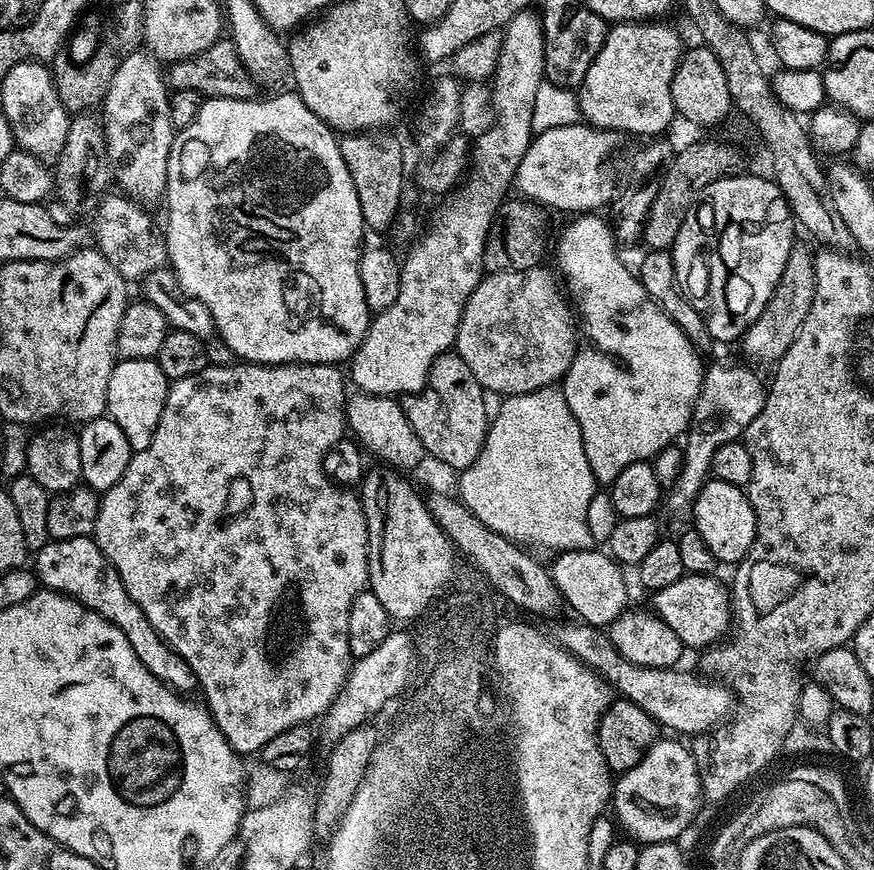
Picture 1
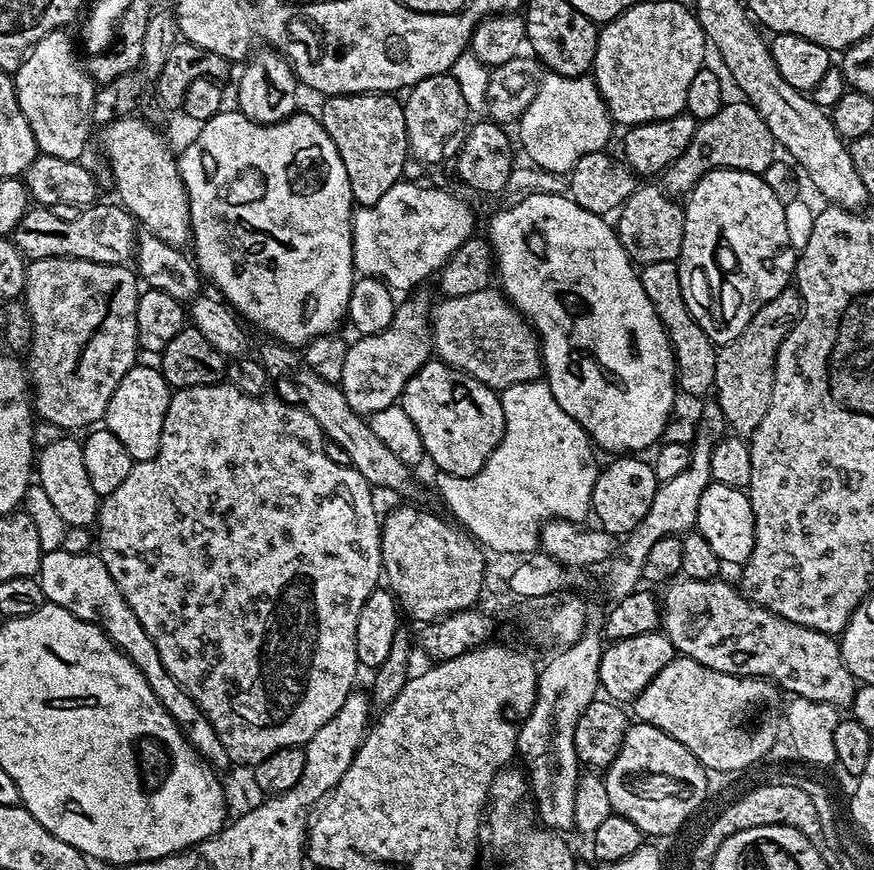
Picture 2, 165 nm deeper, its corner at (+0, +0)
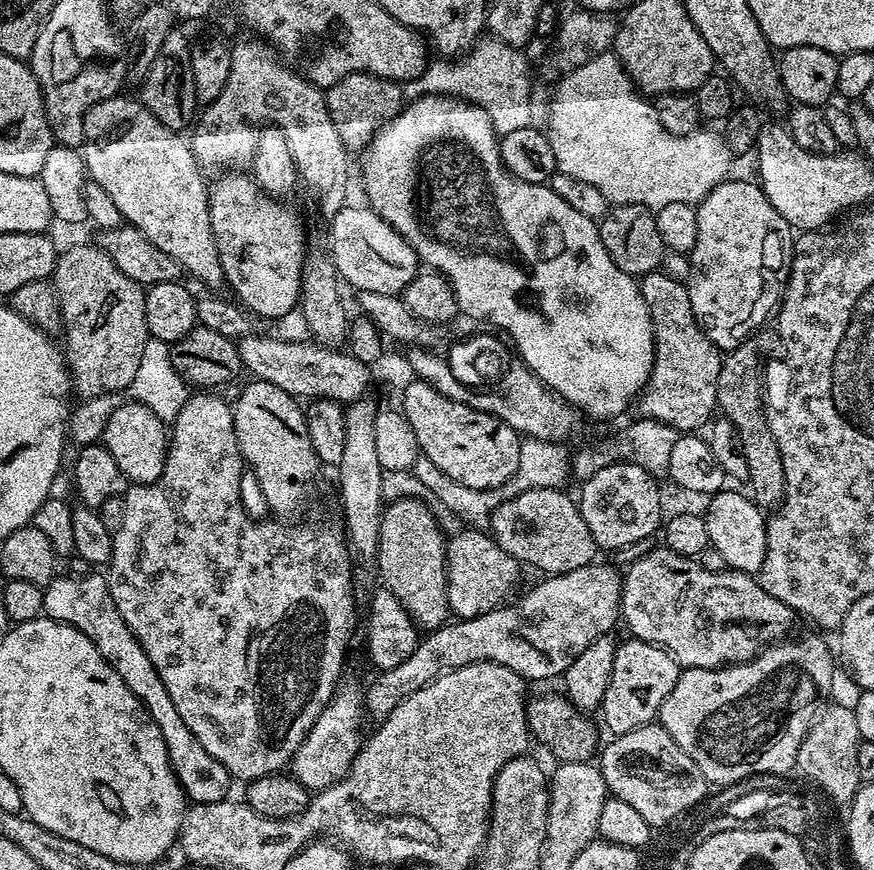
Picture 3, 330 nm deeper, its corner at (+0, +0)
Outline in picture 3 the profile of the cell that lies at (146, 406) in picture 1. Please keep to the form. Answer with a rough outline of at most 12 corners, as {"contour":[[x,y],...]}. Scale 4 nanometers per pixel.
{"contour":[[121,402],[102,443],[132,484],[149,484],[168,457],[165,421]]}

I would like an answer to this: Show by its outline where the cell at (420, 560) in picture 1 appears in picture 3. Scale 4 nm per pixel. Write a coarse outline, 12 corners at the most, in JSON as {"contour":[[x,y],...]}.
{"contour":[[487,531],[449,539],[448,607],[501,607],[521,565]]}

